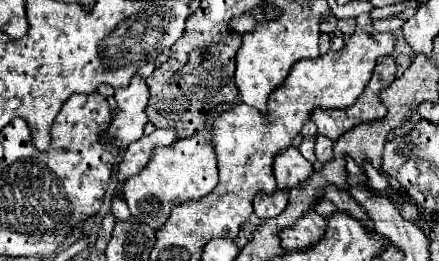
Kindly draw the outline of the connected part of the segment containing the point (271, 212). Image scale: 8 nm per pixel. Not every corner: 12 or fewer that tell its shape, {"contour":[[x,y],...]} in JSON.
{"contour":[[287,191],[259,195],[253,213],[259,219],[281,215],[289,203]]}

